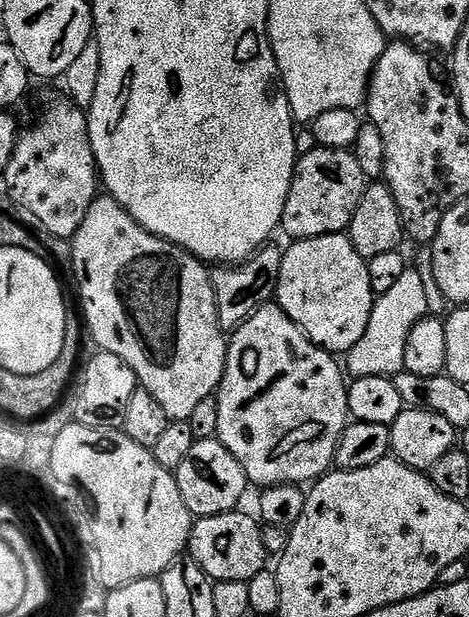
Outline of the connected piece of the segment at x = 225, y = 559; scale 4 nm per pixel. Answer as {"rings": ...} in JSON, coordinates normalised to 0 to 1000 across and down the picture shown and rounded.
{"rings":[[[503,825],[454,838],[424,838],[407,856],[405,904],[454,942],[533,942],[557,929],[574,911],[565,877],[557,877],[561,854],[542,840]]]}

